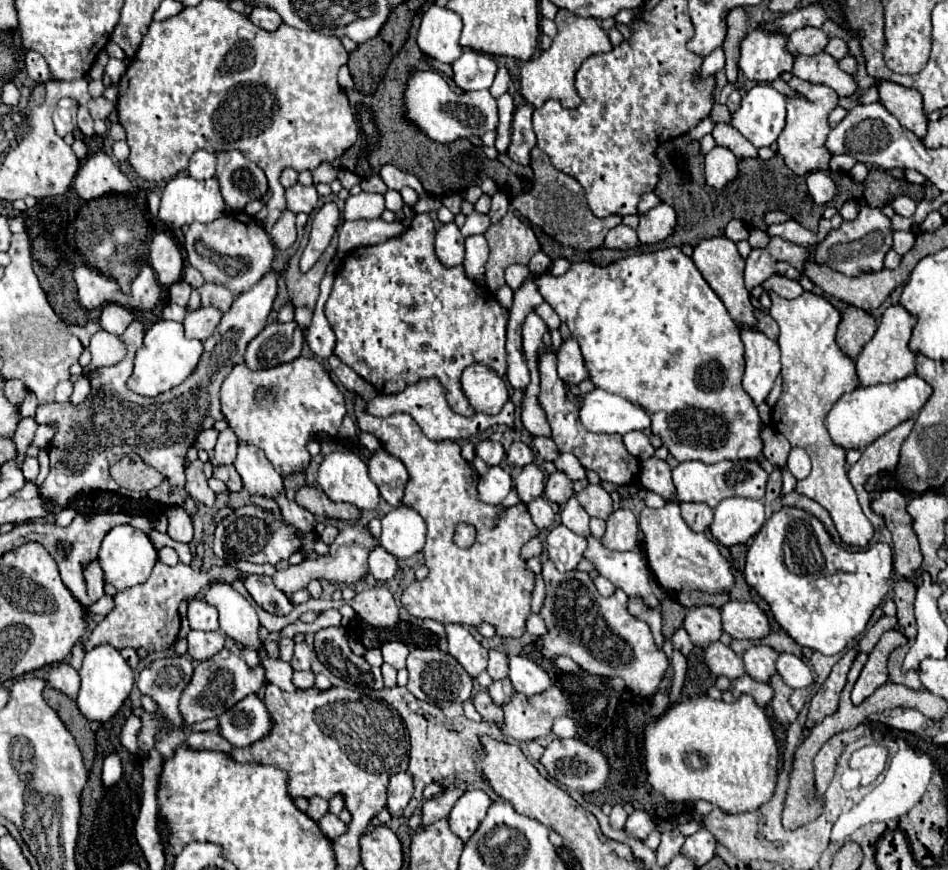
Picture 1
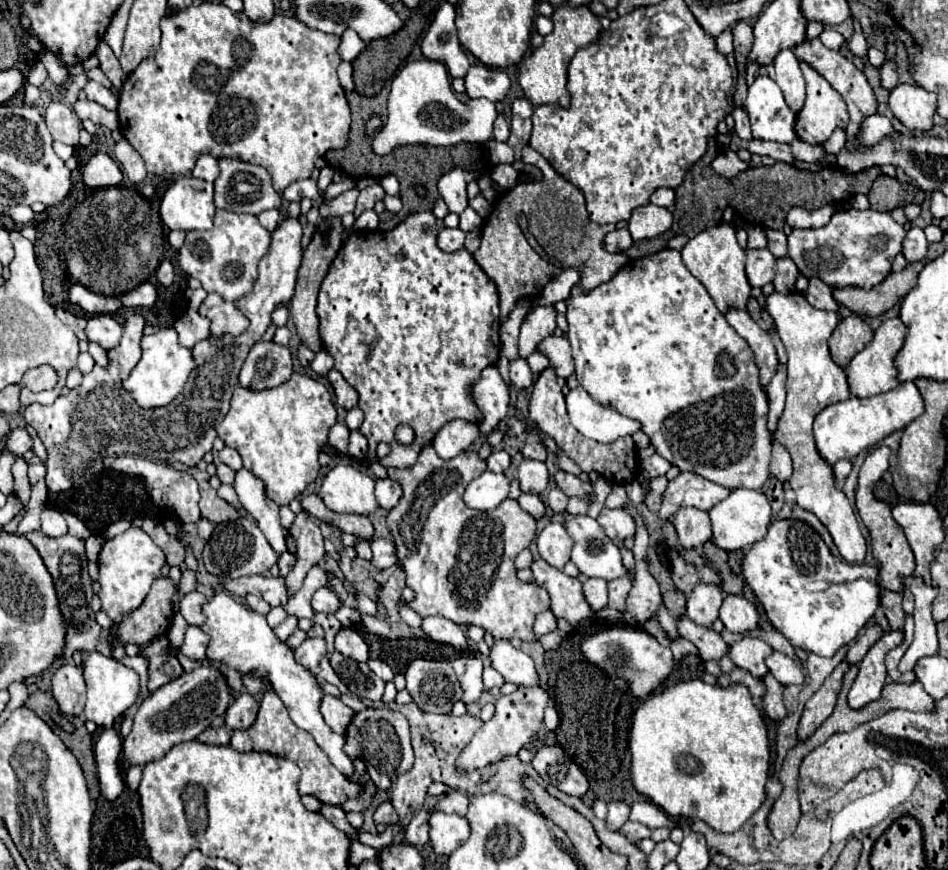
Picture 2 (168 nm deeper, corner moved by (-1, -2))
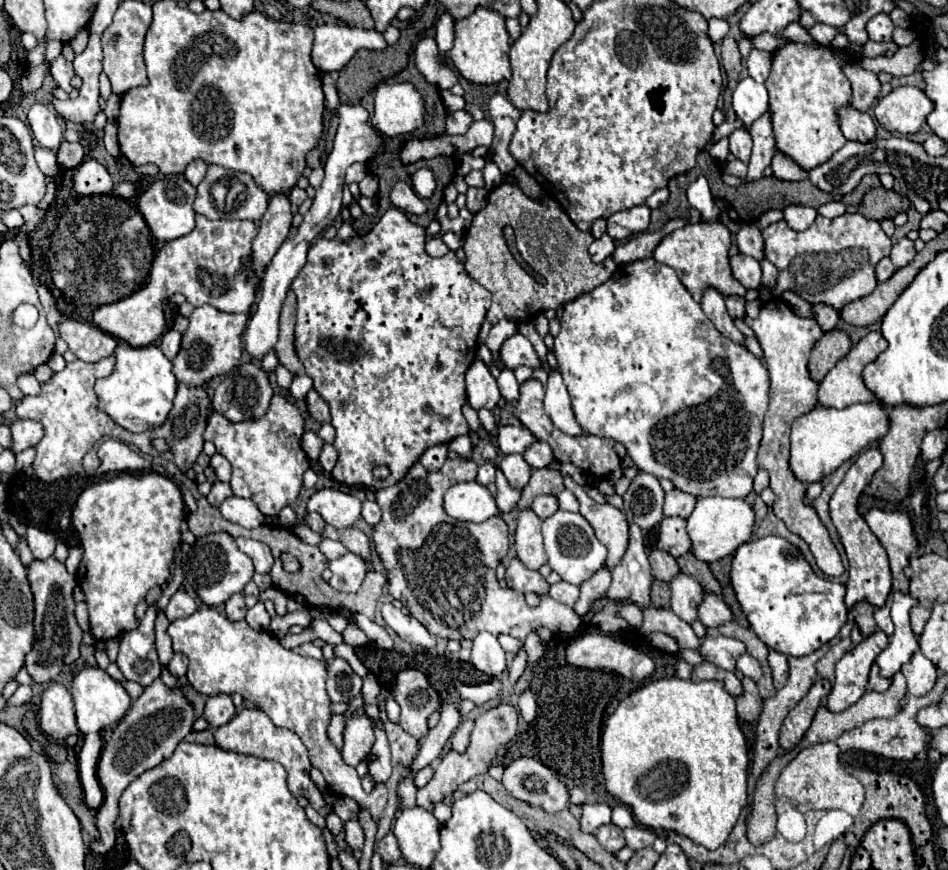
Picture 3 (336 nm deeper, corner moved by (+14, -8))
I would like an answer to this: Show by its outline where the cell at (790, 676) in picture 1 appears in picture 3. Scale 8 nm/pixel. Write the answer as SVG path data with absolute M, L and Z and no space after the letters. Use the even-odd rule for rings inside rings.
M744 653L744 655L738 657L738 661L736 661L736 671L742 673L744 677L750 677L752 681L758 681L758 679L762 677L760 663L758 663L752 655L748 655L748 653Z

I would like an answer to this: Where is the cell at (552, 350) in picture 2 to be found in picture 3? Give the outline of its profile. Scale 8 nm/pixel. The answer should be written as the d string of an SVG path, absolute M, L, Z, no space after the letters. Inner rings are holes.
M514 333L512 337L508 337L502 343L500 363L508 369L516 369L516 367L522 367L522 365L528 365L532 369L540 367L540 359L538 359L532 343L520 333Z

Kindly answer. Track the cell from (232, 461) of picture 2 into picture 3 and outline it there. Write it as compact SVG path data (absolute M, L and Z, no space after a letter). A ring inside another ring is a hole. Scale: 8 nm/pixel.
M216 453L212 457L212 463L210 465L214 467L214 471L216 471L216 475L218 475L220 481L230 481L230 463L228 463L226 457L222 457L220 453Z

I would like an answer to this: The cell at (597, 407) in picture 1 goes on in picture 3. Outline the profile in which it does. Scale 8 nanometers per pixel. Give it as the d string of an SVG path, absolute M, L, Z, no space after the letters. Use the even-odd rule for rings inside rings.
M550 369L550 373L548 373L544 409L560 431L564 431L568 435L582 435L582 429L574 419L574 411L570 405L570 397L566 393L566 385L562 381L560 371L556 371L556 369Z

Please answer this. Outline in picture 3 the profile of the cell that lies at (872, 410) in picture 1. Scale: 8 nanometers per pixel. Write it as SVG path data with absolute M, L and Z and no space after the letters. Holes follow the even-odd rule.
M878 401L858 403L844 409L830 409L816 405L806 415L800 415L792 423L790 433L790 471L802 483L822 481L828 473L836 471L844 461L852 459L872 441L880 441L888 433L888 415Z

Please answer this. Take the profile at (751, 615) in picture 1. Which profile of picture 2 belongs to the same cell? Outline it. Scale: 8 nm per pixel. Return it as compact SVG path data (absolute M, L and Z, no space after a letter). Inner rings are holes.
M727 595L721 605L719 619L725 623L725 629L731 633L747 633L759 627L759 613L755 605L745 597Z

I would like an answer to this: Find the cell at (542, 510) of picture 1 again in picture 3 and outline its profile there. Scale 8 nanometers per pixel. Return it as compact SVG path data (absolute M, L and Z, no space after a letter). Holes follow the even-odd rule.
M500 469L496 473L496 487L498 487L498 491L496 491L496 507L498 507L500 513L508 513L510 509L516 507L516 503L520 499L520 491L516 491L516 489L512 489L508 485L508 481L506 481L506 477L504 477L504 473Z

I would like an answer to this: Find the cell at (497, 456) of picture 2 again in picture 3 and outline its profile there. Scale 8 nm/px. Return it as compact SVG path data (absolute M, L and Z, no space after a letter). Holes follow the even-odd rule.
M486 461L484 465L480 465L480 469L478 469L478 477L476 477L476 481L478 481L480 485L494 483L494 477L496 477L496 467L494 467L494 463Z

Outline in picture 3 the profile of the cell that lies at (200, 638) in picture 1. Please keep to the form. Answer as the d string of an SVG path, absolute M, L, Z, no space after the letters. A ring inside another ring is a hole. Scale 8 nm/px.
M174 653L172 661L168 663L168 671L174 677L184 677L186 669L188 669L188 657L184 657L184 653Z

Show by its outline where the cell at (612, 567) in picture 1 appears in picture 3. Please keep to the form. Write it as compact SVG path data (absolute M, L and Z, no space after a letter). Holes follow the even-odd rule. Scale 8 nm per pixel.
M558 509L552 517L548 517L548 519L542 521L542 535L544 535L544 545L546 545L548 565L564 581L574 583L574 585L580 585L586 579L590 579L598 569L604 567L606 549L596 539L594 529L590 527L590 523L580 513L572 513L572 511Z

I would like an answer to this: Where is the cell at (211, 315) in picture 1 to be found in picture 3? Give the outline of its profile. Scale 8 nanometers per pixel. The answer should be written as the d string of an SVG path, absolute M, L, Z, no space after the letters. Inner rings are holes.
M170 329L162 335L160 339L160 349L162 353L168 357L168 359L174 359L176 353L180 351L180 341L182 341L182 335L176 331L176 329Z

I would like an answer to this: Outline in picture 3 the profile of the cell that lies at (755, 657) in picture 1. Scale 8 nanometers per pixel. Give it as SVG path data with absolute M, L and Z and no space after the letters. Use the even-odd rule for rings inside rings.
M704 637L700 647L698 647L700 655L714 663L716 667L722 667L726 671L734 671L736 667L736 659L746 651L744 643L730 639L730 637Z

